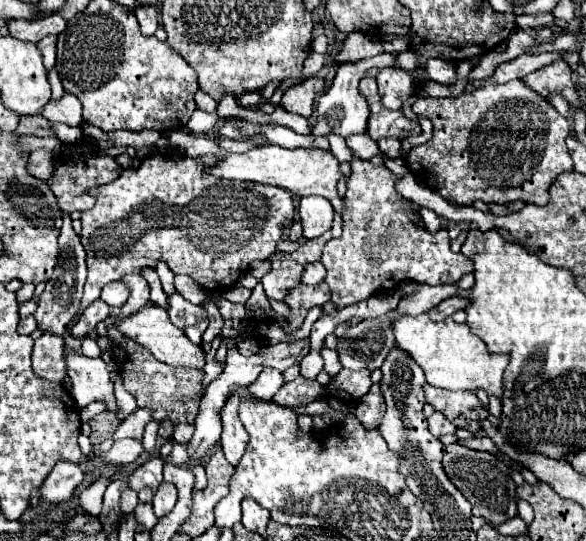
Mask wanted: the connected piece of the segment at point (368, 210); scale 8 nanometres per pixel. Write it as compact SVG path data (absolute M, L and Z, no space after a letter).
M328 136L328 140L332 154L338 160L352 162L352 174L342 198L346 206L342 216L342 236L330 240L320 258L328 270L324 282L330 286L330 300L338 308L366 300L372 294L381 292L378 290L393 291L392 285L404 278L430 286L454 284L464 274L474 270L470 258L466 258L462 252L450 250L446 230L430 234L418 226L416 216L404 208L404 198L394 188L398 178L396 174L392 174L386 166L374 166L368 160L352 158L346 142L340 136Z

